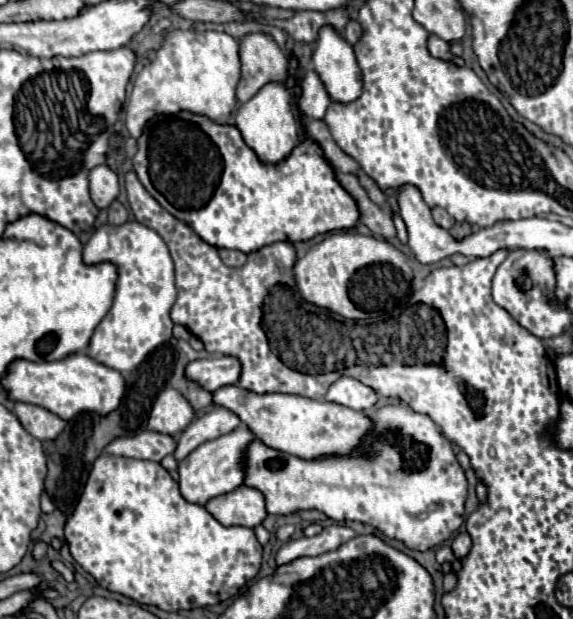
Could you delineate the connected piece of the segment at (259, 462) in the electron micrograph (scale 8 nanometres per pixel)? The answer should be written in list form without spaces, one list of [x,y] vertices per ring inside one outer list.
[[[386,404],[370,414],[372,428],[364,440],[346,456],[322,456],[304,460],[280,450],[274,450],[260,440],[248,448],[248,478],[246,486],[260,490],[266,496],[268,514],[284,516],[300,510],[320,510],[336,522],[364,522],[378,528],[392,540],[400,540],[410,550],[426,552],[452,536],[464,522],[466,476],[456,460],[452,444],[442,436],[440,428],[426,416],[416,414],[406,404]]]

